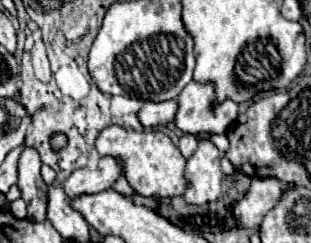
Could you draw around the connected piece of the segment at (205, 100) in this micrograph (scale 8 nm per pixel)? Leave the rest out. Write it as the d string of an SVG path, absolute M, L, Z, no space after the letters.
M189 82L181 94L177 96L177 114L175 114L175 126L181 132L187 134L201 134L201 132L211 132L211 134L225 134L227 128L235 122L239 110L235 102L223 102L221 106L213 106L213 86L201 86L197 82Z

